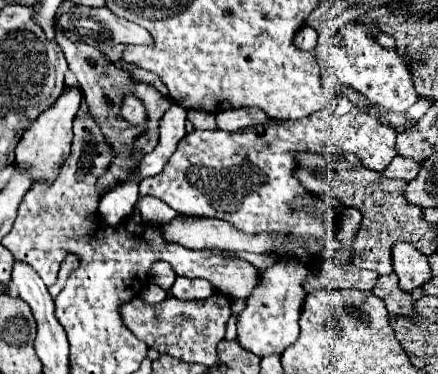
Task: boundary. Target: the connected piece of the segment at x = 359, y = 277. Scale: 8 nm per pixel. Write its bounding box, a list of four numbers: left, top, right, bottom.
[306,261,378,291]

